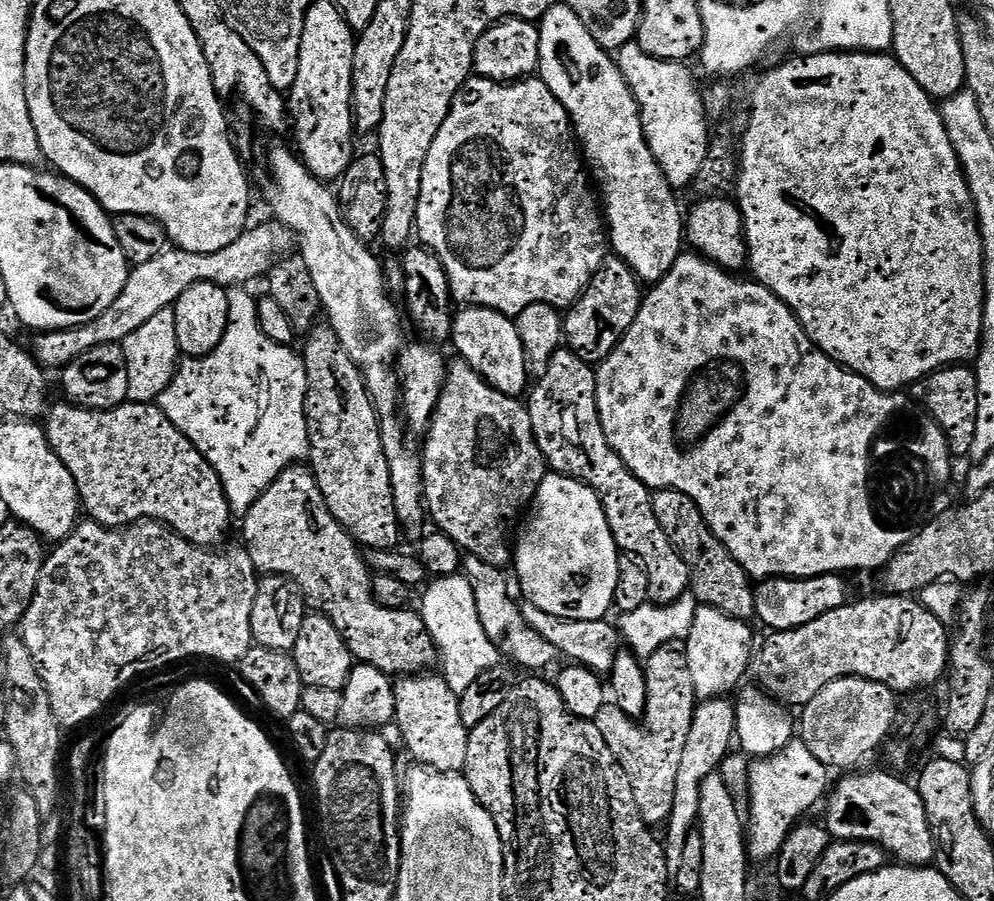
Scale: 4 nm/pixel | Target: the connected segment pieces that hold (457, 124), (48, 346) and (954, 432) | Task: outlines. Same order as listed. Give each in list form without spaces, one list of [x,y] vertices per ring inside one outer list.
[[[483,78],[468,79],[454,98],[450,114],[446,122],[442,122],[442,130],[438,130],[438,138],[434,138],[430,146],[430,154],[426,154],[426,162],[419,182],[421,194],[418,198],[414,232],[416,236],[420,235],[419,243],[430,249],[442,262],[450,282],[452,299],[457,305],[493,308],[495,312],[501,312],[503,316],[509,318],[522,314],[526,306],[535,304],[551,304],[554,308],[567,310],[584,295],[584,289],[588,287],[588,283],[594,279],[596,272],[603,267],[610,255],[610,237],[602,200],[590,179],[590,172],[572,127],[572,120],[568,117],[562,102],[554,98],[552,91],[539,78],[525,78],[515,82]]]
[[[272,218],[245,232],[223,250],[212,254],[194,254],[172,246],[158,254],[150,262],[135,265],[128,273],[128,281],[124,283],[124,292],[114,298],[114,303],[106,314],[94,318],[94,322],[86,322],[77,328],[60,328],[56,332],[42,332],[35,338],[34,356],[45,369],[63,370],[74,362],[79,355],[94,350],[95,347],[107,344],[119,345],[138,326],[142,326],[158,314],[158,310],[166,310],[176,305],[178,298],[190,290],[195,284],[214,284],[220,288],[235,288],[251,285],[250,282],[263,279],[273,262],[291,255],[297,247],[295,233],[284,223]]]
[[[968,366],[939,368],[911,385],[910,392],[941,428],[953,457],[971,457],[974,433],[978,431],[978,378],[975,371]]]

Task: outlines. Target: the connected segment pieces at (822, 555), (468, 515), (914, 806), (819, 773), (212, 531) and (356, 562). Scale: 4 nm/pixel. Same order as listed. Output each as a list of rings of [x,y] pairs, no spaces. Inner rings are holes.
[[[692,250],[681,251],[674,266],[643,297],[634,326],[622,342],[596,368],[596,401],[598,418],[606,434],[606,442],[626,462],[626,466],[649,490],[673,488],[689,495],[698,506],[708,529],[724,544],[726,550],[740,564],[753,581],[787,578],[801,580],[811,576],[825,576],[831,572],[849,574],[859,568],[883,569],[892,553],[904,547],[905,535],[881,531],[872,520],[864,490],[864,462],[868,440],[888,416],[888,393],[880,391],[866,378],[850,372],[842,364],[831,360],[806,334],[800,319],[775,296],[765,284],[755,279],[739,280],[727,268],[719,268],[712,261]]]
[[[456,358],[453,361],[448,364],[448,375],[444,377],[445,386],[440,395],[440,401],[436,407],[436,412],[432,416],[432,422],[428,425],[428,431],[423,437],[423,440],[425,439],[424,454],[422,453],[423,503],[426,505],[426,512],[430,520],[432,516],[433,522],[437,524],[435,527],[442,530],[467,555],[473,556],[474,558],[482,558],[482,562],[490,562],[490,566],[494,566],[495,568],[507,569],[514,560],[514,544],[510,536],[508,540],[508,531],[511,530],[512,523],[516,519],[519,521],[525,515],[529,505],[535,501],[538,486],[543,482],[546,475],[546,461],[542,450],[538,446],[538,442],[534,438],[534,430],[530,422],[527,403],[523,399],[502,394],[494,386],[490,386],[465,360]]]
[[[857,771],[845,780],[835,781],[827,797],[826,827],[833,841],[857,840],[883,848],[893,861],[904,866],[922,868],[936,859],[936,843],[922,806],[922,798],[915,787],[888,772]],[[836,788],[836,789],[835,789]],[[832,796],[832,797],[831,797]]]
[[[793,738],[781,752],[755,761],[748,772],[748,812],[746,808],[746,843],[749,861],[771,861],[782,850],[786,834],[795,824],[801,823],[804,816],[816,803],[825,799],[830,788],[830,770],[806,746]]]
[[[69,402],[61,403],[53,403],[47,409],[48,424],[43,425],[43,430],[54,454],[74,476],[83,511],[91,519],[102,528],[126,528],[141,522],[164,524],[192,544],[209,550],[226,542],[234,517],[225,487],[205,456],[176,429],[160,407],[155,403],[125,402],[116,408],[100,411]]]
[[[293,466],[287,468],[278,479],[250,506],[250,510],[242,517],[244,524],[243,547],[248,549],[257,573],[270,576],[284,576],[298,586],[304,596],[305,605],[315,615],[330,618],[334,622],[334,630],[342,634],[348,643],[353,661],[369,664],[391,678],[403,678],[423,673],[438,660],[436,644],[426,630],[426,622],[416,610],[390,610],[382,606],[372,593],[373,573],[364,560],[364,552],[358,547],[347,530],[330,514],[326,502],[322,498],[322,490],[318,490],[318,482],[314,478],[311,467]]]

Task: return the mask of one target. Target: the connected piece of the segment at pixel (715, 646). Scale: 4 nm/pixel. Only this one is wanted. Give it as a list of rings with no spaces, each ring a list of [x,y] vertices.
[[[717,606],[697,607],[694,614],[694,626],[690,626],[690,634],[686,638],[686,651],[690,662],[690,674],[694,677],[694,690],[701,701],[718,700],[735,693],[741,687],[740,679],[747,672],[749,675],[750,665],[754,660],[754,644],[752,648],[752,632],[748,627],[749,625],[745,621],[728,616]]]

